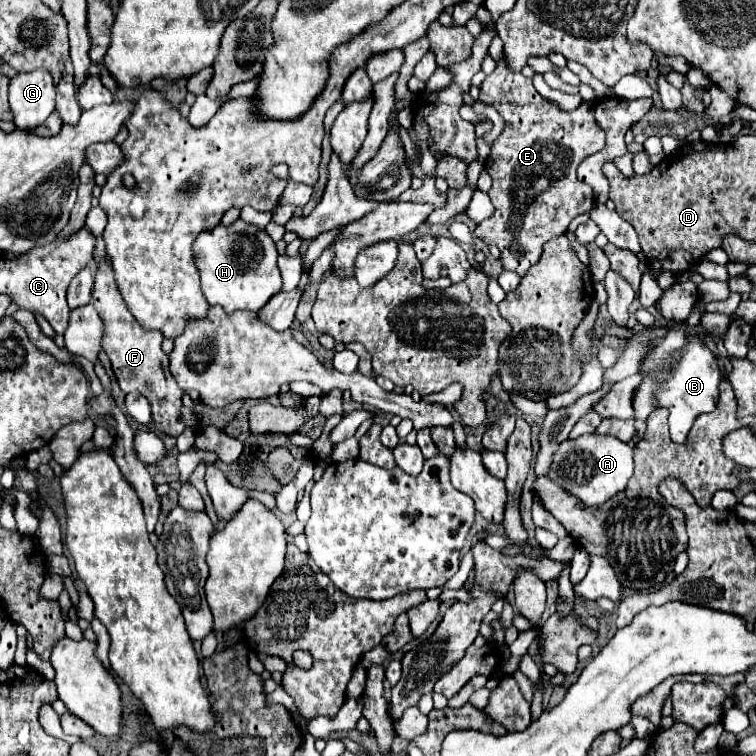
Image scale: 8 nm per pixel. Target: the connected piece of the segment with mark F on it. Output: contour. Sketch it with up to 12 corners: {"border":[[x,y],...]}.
{"border":[[109,261],[91,301],[123,393],[151,401],[157,431],[179,437],[183,391],[167,369],[163,333],[143,329]]}

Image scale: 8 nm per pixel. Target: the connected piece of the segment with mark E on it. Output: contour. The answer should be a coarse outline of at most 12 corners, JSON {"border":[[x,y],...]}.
{"border":[[505,61],[479,99],[505,127],[475,235],[523,277],[593,207],[593,101],[565,113]]}

